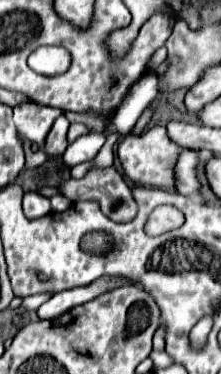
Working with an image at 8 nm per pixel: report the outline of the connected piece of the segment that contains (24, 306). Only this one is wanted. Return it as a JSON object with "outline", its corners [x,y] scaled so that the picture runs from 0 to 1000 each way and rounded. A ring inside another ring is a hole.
{"outline":[[[158,786],[158,791],[122,791],[104,797],[95,818],[86,818],[86,834],[140,834],[140,829],[167,829],[204,802],[222,802],[222,786]]]}

